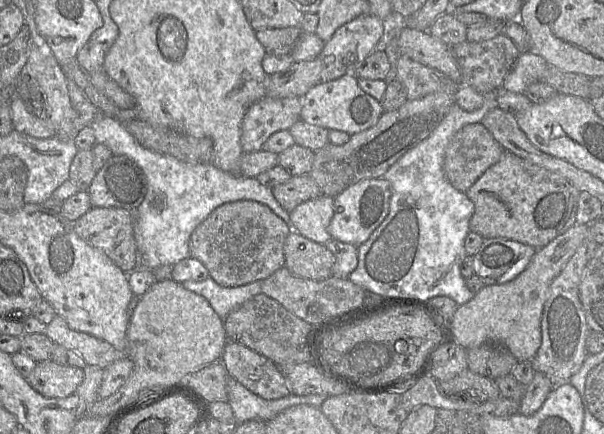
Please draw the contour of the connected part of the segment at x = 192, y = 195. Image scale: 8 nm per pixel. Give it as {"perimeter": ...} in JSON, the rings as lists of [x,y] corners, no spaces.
{"perimeter":[[[97,110],[97,113],[95,114],[93,120],[90,122],[90,125],[86,125],[85,127],[90,126],[94,130],[95,135],[95,141],[98,144],[103,144],[106,147],[110,149],[113,155],[123,155],[131,160],[133,160],[144,172],[146,179],[147,179],[147,192],[145,195],[145,198],[143,199],[142,203],[139,205],[139,207],[133,212],[134,214],[134,236],[135,236],[135,242],[136,242],[136,249],[138,253],[138,265],[139,266],[145,266],[148,269],[157,269],[162,266],[173,266],[179,261],[186,259],[190,256],[190,250],[189,250],[189,243],[190,243],[190,237],[192,232],[195,230],[195,228],[203,222],[217,207],[221,206],[224,203],[229,202],[235,202],[240,200],[252,200],[256,201],[258,203],[264,204],[267,207],[269,207],[277,216],[279,216],[288,226],[289,230],[294,231],[293,225],[290,220],[290,213],[287,212],[282,208],[282,206],[278,203],[278,201],[275,199],[272,193],[272,189],[268,188],[261,183],[258,182],[256,178],[250,178],[245,177],[240,174],[231,174],[228,172],[221,171],[214,167],[211,164],[190,164],[182,162],[175,157],[172,157],[170,155],[160,154],[157,152],[154,152],[152,150],[149,150],[147,148],[144,148],[141,146],[136,139],[124,128],[124,126],[116,119],[106,116],[102,111]]]}

